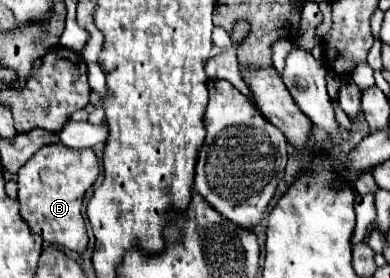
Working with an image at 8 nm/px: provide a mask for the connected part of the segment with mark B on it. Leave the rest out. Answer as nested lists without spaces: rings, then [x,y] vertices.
[[[64,144],[42,146],[26,166],[18,170],[18,200],[20,216],[26,220],[32,234],[42,236],[46,244],[58,244],[74,252],[84,252],[88,246],[86,224],[82,218],[82,200],[86,190],[98,178],[98,158],[92,148],[68,148]]]

